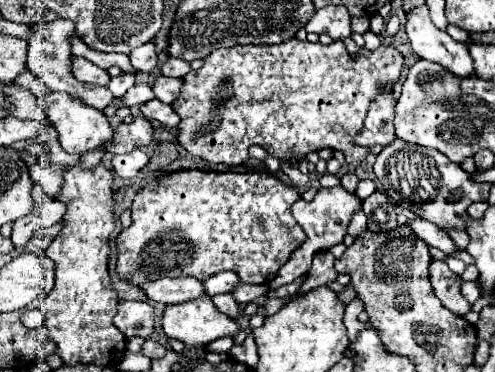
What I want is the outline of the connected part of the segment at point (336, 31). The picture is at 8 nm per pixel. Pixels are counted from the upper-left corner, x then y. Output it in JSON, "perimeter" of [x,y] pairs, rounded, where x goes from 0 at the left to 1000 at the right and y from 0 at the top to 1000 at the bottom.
{"perimeter":[[[657,16],[636,32],[632,54],[616,70],[620,86],[665,91],[673,108],[693,108],[713,91],[709,81],[709,38],[697,16]]]}

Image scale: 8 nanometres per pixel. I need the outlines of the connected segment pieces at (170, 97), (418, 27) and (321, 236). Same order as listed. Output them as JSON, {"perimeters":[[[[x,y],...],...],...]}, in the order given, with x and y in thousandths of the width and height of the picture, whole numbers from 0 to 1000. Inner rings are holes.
{"perimeters":[[[[321,204],[313,215],[313,226],[309,226],[313,263],[333,274],[333,280],[349,280],[349,269],[358,263],[358,247],[366,242],[366,226],[370,226],[370,215],[349,215],[349,210]]],[[[859,16],[834,22],[834,32],[826,32],[822,97],[834,140],[846,156],[883,167],[927,210],[947,210],[960,199],[943,118],[915,108],[903,86],[875,70],[875,59],[867,54],[867,27]]],[[[677,500],[677,505],[644,505],[636,532],[628,543],[616,543],[616,538],[604,538],[592,548],[592,581],[600,591],[600,602],[616,618],[620,629],[620,645],[600,667],[592,672],[592,683],[584,688],[584,699],[564,720],[564,737],[556,753],[547,753],[547,774],[560,774],[560,769],[572,769],[572,763],[588,763],[596,747],[604,742],[616,742],[628,720],[628,699],[640,677],[648,672],[665,672],[669,661],[677,656],[689,656],[693,651],[693,634],[701,629],[701,608],[709,597],[709,581],[717,570],[717,559],[729,548],[729,538],[717,527],[717,522],[705,522],[697,516],[697,505],[689,500]]]]}

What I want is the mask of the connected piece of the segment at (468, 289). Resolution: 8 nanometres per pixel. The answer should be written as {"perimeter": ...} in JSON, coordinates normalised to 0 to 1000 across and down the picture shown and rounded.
{"perimeter":[[[935,758],[931,785],[935,785],[935,796],[939,796],[939,806],[947,817],[960,817],[964,801],[968,801],[968,780],[964,780],[964,763],[960,758]]]}

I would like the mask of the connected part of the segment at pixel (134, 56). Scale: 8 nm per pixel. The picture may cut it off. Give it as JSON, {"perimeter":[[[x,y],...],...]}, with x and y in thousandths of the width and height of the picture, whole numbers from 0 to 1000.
{"perimeter":[[[301,113],[301,118],[289,118],[285,129],[273,129],[273,134],[261,145],[261,161],[265,161],[265,177],[269,177],[277,194],[305,194],[305,188],[317,177],[313,118]]]}

